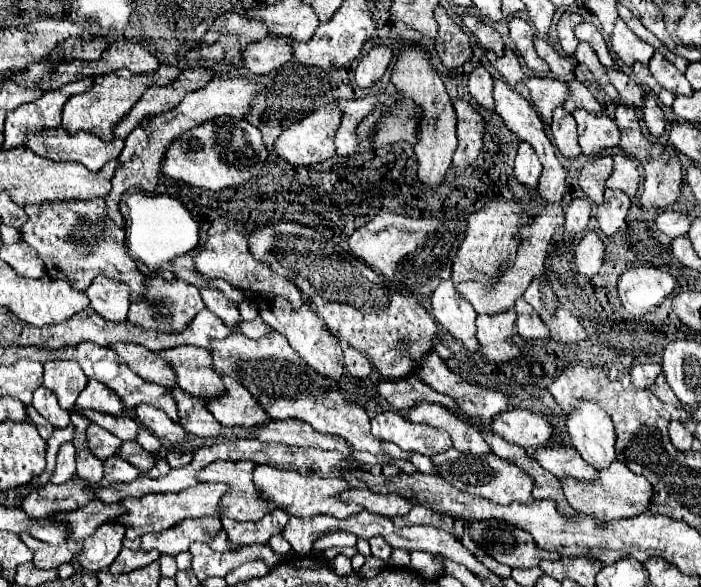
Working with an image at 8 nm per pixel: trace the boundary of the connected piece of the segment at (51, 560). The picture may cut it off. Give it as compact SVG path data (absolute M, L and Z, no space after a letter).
M20 535L20 537L34 551L32 563L38 569L56 569L62 563L70 563L74 559L74 555L80 551L80 547L78 547L78 543L74 539L68 539L64 545L52 547L52 545L44 545L44 543L28 537L28 535Z

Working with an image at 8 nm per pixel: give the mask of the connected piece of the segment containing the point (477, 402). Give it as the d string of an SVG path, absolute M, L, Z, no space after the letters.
M430 353L420 361L420 365L416 367L416 375L432 389L452 395L462 411L474 419L492 419L496 411L508 409L510 405L508 395L504 395L502 391L472 385L460 375L452 373L436 353Z

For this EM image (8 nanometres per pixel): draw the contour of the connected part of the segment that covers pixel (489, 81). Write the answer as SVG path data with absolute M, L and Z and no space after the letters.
M480 65L470 73L468 79L468 91L472 95L472 99L488 111L494 111L494 99L492 99L492 89L494 89L494 79L492 75Z

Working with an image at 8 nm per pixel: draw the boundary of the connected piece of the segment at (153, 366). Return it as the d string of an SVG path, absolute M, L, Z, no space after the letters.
M112 345L112 349L134 369L142 379L164 385L164 387L174 387L176 385L176 373L174 369L158 357L154 351L146 349L144 345Z

